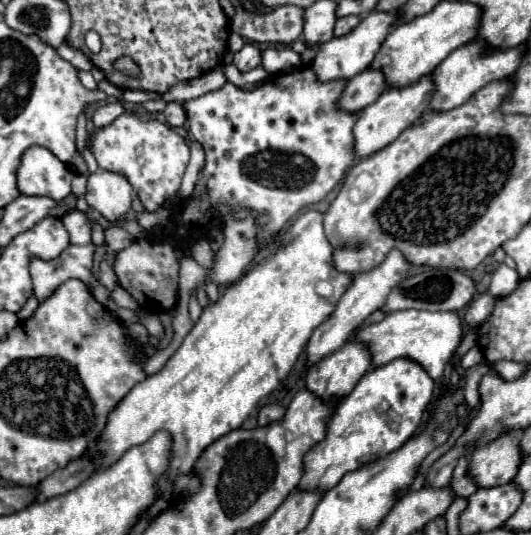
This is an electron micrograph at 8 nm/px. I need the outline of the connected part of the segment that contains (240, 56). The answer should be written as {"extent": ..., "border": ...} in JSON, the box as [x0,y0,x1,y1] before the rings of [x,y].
{"extent":[232,43,260,73],"border":[[[246,43],[232,61],[242,73],[248,73],[248,69],[254,69],[260,65],[260,49],[256,49],[252,43]]]}

